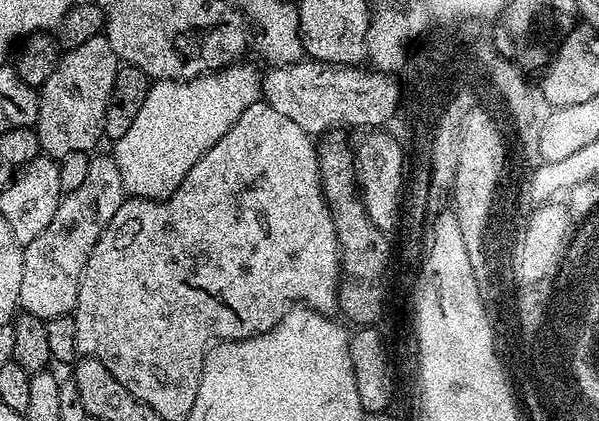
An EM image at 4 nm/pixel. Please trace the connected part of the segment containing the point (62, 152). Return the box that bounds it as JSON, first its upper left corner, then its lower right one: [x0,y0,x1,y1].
[35,34,118,162]

